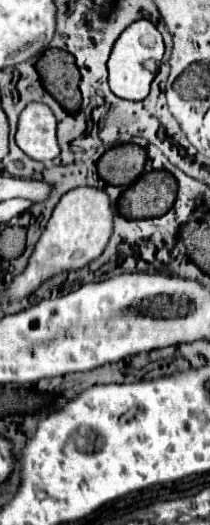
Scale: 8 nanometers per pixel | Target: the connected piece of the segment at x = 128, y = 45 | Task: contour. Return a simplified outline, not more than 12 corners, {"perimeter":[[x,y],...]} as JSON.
{"perimeter":[[149,20],[117,38],[107,68],[117,98],[141,102],[165,46]]}

